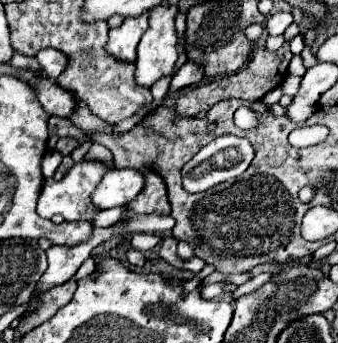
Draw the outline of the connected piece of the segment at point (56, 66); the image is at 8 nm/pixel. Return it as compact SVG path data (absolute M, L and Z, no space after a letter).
M43 49L35 55L35 59L47 71L47 77L51 81L57 81L57 77L67 69L67 63L69 63L65 59L65 53L61 53L59 49Z

